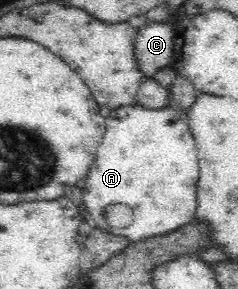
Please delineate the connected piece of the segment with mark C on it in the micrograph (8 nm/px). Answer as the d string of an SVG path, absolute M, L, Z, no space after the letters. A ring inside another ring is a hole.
M145 22L135 34L135 54L144 77L154 78L164 66L171 65L177 56L177 32L167 23Z

